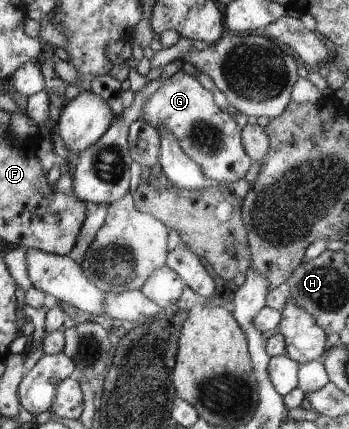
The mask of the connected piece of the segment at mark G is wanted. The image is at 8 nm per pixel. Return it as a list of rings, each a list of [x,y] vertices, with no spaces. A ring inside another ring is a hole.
[[[182,70],[165,79],[163,84],[148,98],[140,119],[156,129],[162,126],[167,127],[179,141],[182,151],[201,167],[206,177],[216,181],[220,186],[244,178],[250,167],[251,157],[246,153],[241,140],[242,128],[234,121],[231,111],[220,109],[214,102],[213,93],[202,87],[196,77]]]

